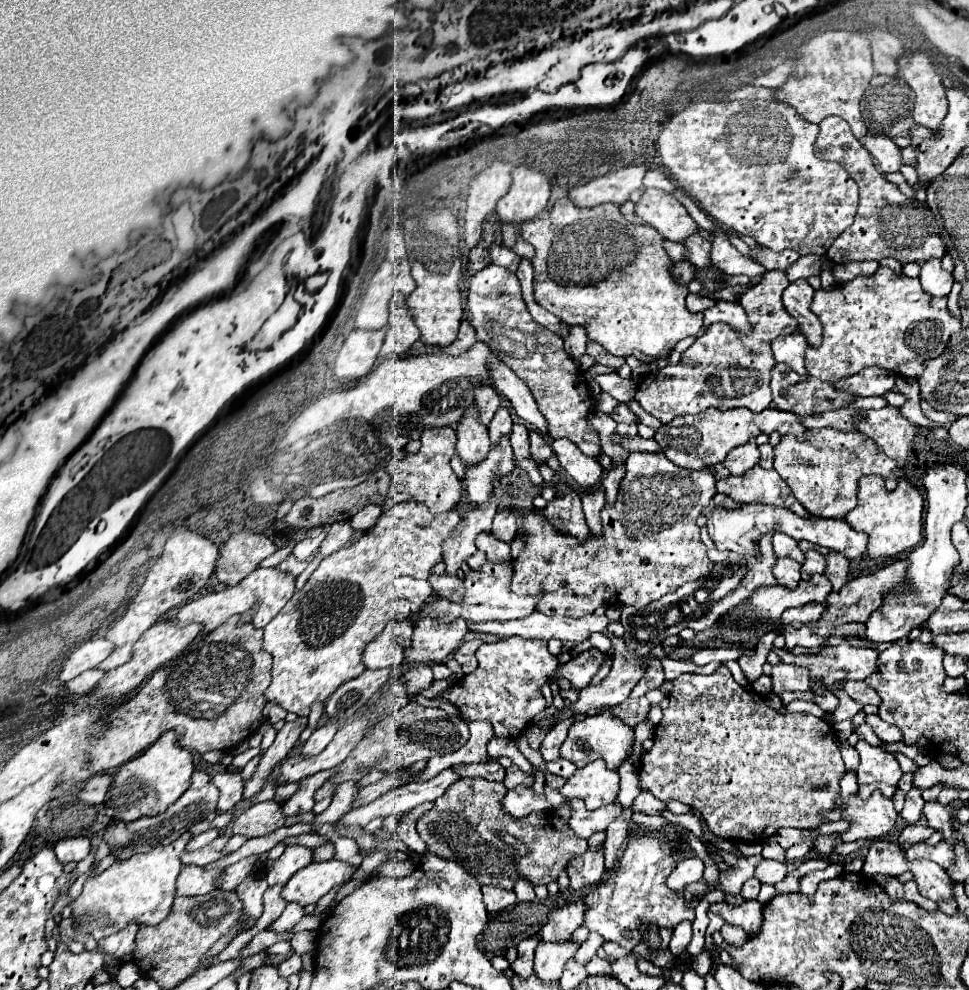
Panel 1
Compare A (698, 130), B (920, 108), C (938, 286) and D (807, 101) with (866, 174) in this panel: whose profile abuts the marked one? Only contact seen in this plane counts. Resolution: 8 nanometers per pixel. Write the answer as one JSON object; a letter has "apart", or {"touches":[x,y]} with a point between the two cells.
{"A":{"touches":[850,177]},"B":"apart","C":{"touches":[930,258]},"D":{"touches":[847,122]}}

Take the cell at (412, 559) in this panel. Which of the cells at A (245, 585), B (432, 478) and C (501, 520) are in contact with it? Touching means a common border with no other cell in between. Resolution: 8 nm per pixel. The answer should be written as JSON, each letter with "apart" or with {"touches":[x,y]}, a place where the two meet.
{"A":{"touches":[279,611]},"B":{"touches":[430,510]},"C":"apart"}

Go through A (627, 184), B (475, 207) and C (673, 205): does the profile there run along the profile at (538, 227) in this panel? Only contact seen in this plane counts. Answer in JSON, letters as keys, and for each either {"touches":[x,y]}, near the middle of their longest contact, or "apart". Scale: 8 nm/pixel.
{"A":{"touches":[583,207]},"B":"apart","C":{"touches":[655,229]}}

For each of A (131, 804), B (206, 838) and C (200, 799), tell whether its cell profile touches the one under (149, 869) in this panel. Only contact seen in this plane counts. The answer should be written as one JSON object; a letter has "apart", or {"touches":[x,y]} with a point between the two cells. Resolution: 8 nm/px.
{"A":"apart","B":{"touches":[186,843]},"C":{"touches":[152,848]}}

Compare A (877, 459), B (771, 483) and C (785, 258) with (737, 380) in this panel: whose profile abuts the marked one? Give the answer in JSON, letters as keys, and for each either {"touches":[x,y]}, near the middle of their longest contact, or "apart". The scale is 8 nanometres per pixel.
{"A":"apart","B":"apart","C":{"touches":[777,270]}}

